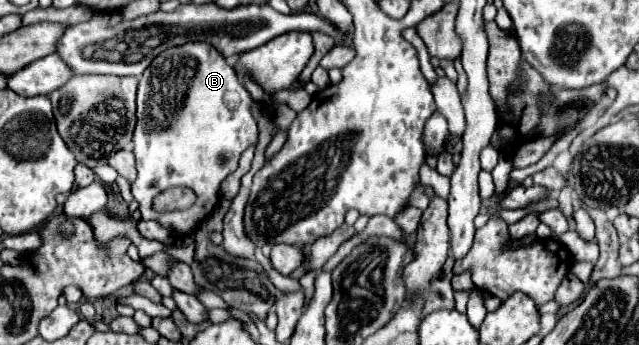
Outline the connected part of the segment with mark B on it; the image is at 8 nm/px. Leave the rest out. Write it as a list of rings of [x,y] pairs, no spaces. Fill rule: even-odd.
[[[184,43],[160,53],[148,69],[142,73],[138,83],[138,123],[134,129],[134,155],[138,177],[132,183],[132,195],[140,203],[142,219],[154,219],[162,227],[172,229],[180,237],[198,231],[200,223],[212,215],[220,199],[222,181],[236,171],[238,159],[246,147],[258,141],[258,123],[250,111],[252,97],[240,83],[230,63],[208,43]],[[170,187],[190,187],[196,193],[196,203],[186,211],[156,213],[152,199]]]

